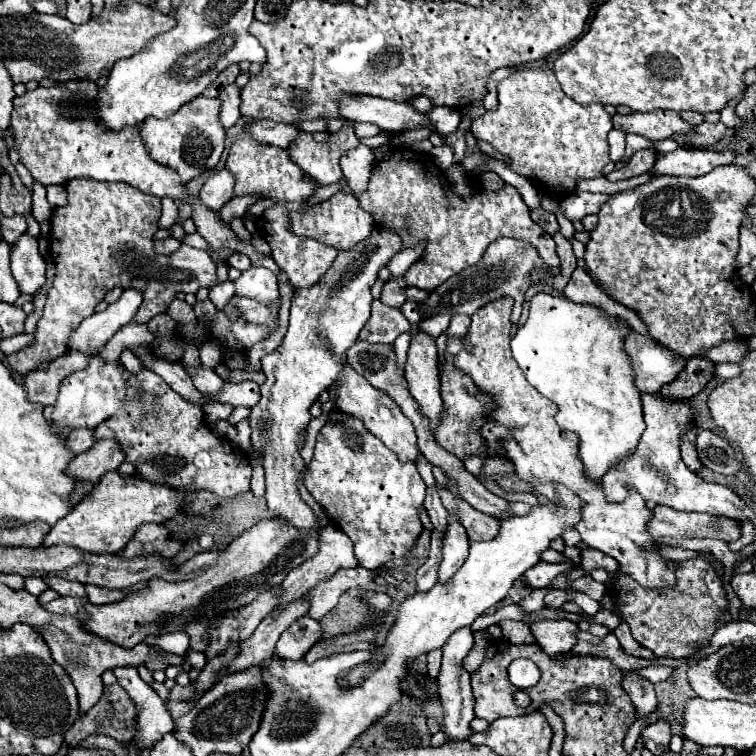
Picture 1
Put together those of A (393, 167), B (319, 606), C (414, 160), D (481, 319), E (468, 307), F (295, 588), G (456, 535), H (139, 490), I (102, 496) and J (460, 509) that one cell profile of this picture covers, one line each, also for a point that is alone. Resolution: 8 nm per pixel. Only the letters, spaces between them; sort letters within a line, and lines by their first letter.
A C
B
D
E
F
G
H I
J

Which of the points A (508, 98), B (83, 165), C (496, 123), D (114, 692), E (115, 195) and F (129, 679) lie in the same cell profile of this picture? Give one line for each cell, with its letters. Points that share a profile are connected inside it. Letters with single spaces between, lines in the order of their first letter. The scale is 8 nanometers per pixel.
A C
B
D
E
F

